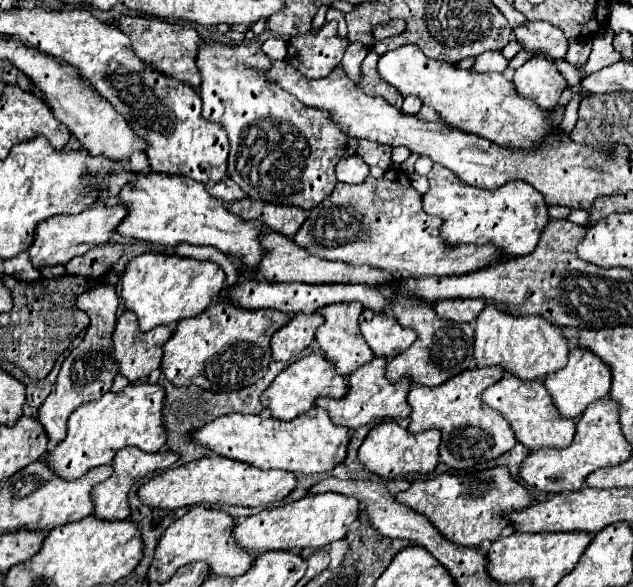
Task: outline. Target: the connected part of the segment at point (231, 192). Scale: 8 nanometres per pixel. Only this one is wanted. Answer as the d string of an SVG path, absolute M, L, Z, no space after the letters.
M225 178L225 180L221 180L221 182L215 184L215 186L207 186L207 192L209 192L211 196L221 198L225 204L231 204L231 202L247 196L231 178Z

